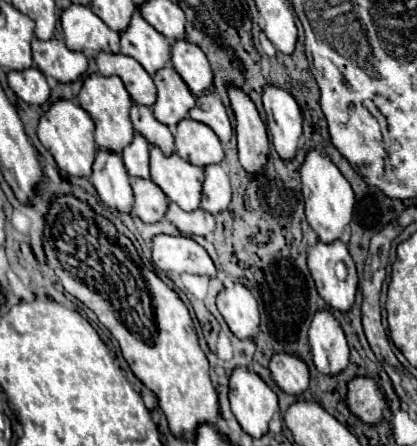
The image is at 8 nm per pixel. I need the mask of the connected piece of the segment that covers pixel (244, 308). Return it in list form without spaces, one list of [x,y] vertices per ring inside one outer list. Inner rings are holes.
[[[234,283],[230,287],[224,287],[218,293],[216,305],[234,335],[242,339],[254,337],[254,333],[258,331],[260,313],[256,299],[244,285]]]

